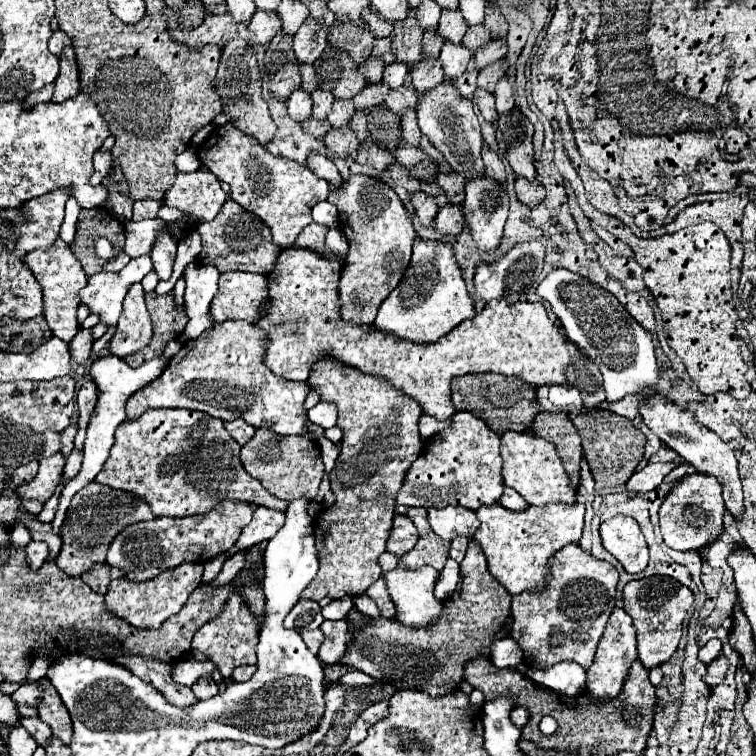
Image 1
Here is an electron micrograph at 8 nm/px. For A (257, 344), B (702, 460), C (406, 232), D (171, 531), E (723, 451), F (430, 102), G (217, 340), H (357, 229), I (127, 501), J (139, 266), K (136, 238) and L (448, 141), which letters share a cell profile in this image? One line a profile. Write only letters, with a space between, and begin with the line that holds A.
A G
B E
C H
D
F L
I
J
K

